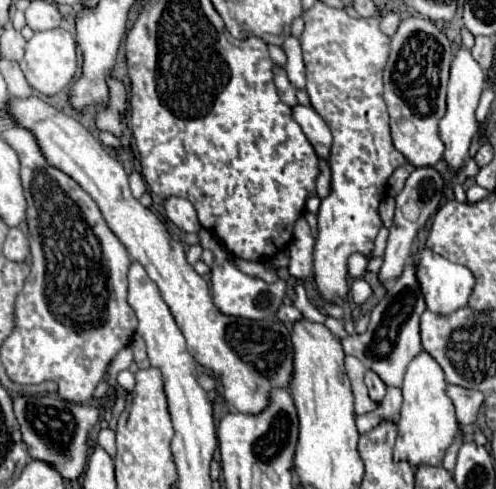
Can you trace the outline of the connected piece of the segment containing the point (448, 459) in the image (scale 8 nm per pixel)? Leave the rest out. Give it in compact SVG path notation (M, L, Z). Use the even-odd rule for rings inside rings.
M461 432L457 434L457 438L455 438L453 446L451 446L451 448L447 450L447 454L445 454L443 466L447 468L447 472L453 472L453 468L455 468L455 462L457 462L457 452L459 452L459 448L461 448Z

